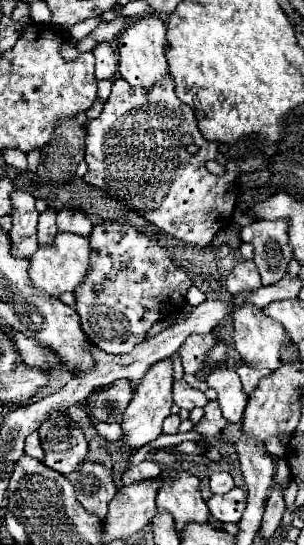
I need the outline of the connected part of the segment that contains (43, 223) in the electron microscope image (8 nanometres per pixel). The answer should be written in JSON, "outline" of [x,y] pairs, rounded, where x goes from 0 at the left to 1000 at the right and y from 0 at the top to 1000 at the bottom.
{"outline":[[[178,383],[138,387],[132,402],[125,402],[125,442],[132,442],[132,450],[164,446],[184,428],[191,428],[191,420],[184,420],[184,387]]]}

